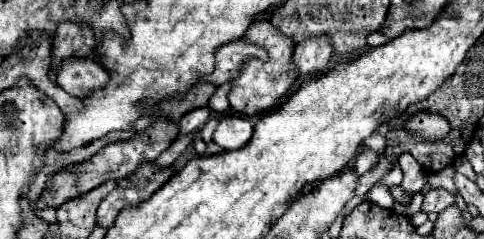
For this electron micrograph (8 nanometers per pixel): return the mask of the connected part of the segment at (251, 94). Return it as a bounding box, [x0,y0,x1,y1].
[228,19,298,117]

